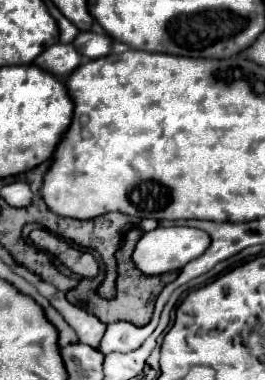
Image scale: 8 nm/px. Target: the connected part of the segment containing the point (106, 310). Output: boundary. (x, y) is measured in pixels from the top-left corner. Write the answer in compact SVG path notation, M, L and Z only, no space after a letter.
M139 227L131 229L125 237L125 245L121 245L121 249L115 253L117 257L117 265L119 265L119 277L117 277L117 297L115 299L101 299L93 293L85 293L85 295L77 295L77 305L83 307L85 311L97 315L103 323L115 323L115 321L131 321L135 325L147 325L151 321L153 315L153 307L155 307L155 299L161 293L161 289L165 285L169 285L171 281L175 281L175 277L179 277L181 271L169 271L165 275L145 275L137 269L137 265L131 259L133 247L135 243L143 237L143 231Z

